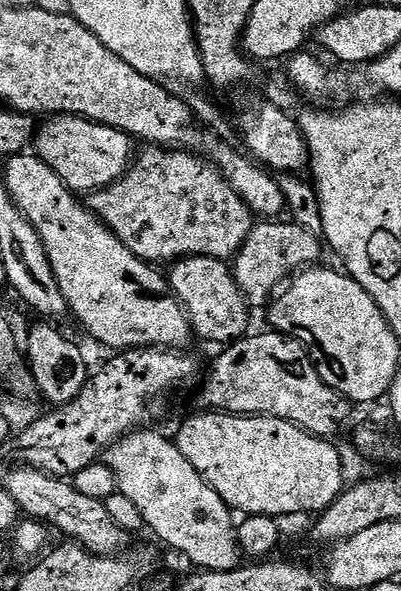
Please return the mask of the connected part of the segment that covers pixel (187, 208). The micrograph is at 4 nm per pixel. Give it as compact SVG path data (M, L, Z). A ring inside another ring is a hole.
M146 146L133 157L132 163L120 179L114 184L109 184L107 188L101 188L98 192L89 193L88 207L107 228L111 228L113 232L120 238L120 242L124 242L124 246L128 246L128 250L132 250L132 254L136 254L146 263L155 266L169 265L175 260L184 260L187 256L207 256L208 258L216 258L217 260L229 261L238 255L238 251L244 246L244 242L248 238L248 234L254 229L256 217L250 211L250 207L244 202L244 198L240 198L240 194L236 194L236 190L232 190L232 186L209 159L201 160L201 155L195 154L190 150L171 150L169 148L160 148L157 146Z

